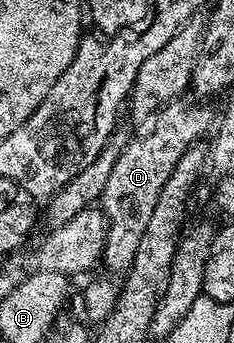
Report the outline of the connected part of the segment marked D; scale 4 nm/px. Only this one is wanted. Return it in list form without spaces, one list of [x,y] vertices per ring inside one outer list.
[[[187,99],[170,101],[164,109],[158,109],[147,118],[142,126],[143,133],[136,137],[134,134],[121,155],[117,155],[117,164],[113,166],[101,198],[101,208],[107,219],[107,238],[101,265],[109,272],[126,275],[131,270],[141,235],[145,235],[145,227],[153,216],[153,207],[157,207],[157,195],[161,195],[161,189],[169,183],[169,177],[188,147],[196,144],[207,128],[212,128],[213,117],[211,121],[210,111],[203,106],[206,104],[195,104],[199,105],[190,105]]]

